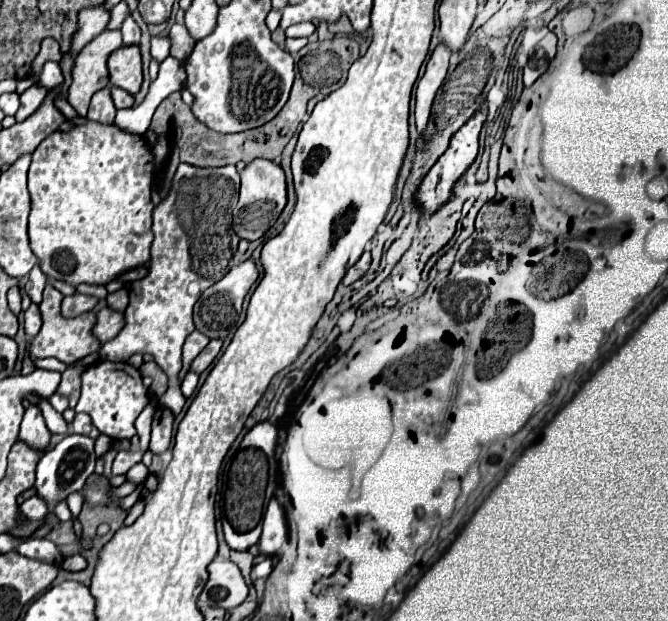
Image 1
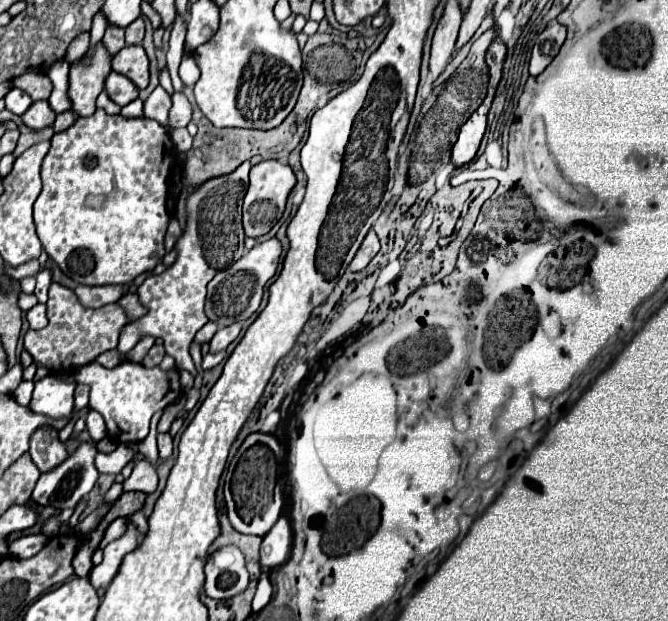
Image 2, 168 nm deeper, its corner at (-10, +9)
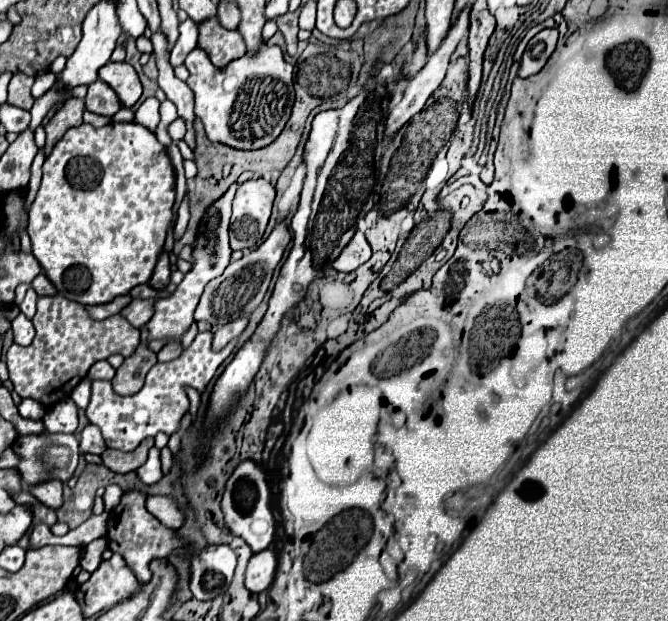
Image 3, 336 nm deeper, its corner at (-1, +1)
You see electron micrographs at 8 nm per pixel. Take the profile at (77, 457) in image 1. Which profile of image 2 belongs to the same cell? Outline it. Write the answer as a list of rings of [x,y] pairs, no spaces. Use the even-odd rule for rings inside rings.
[[[80,443],[78,449],[62,463],[58,465],[58,469],[54,469],[54,473],[46,473],[38,479],[34,493],[30,497],[30,501],[34,501],[40,507],[54,507],[54,509],[66,509],[66,507],[76,507],[76,503],[90,493],[90,489],[94,487],[96,479],[98,479],[98,471],[94,467],[94,457],[96,457],[96,445],[92,443]]]

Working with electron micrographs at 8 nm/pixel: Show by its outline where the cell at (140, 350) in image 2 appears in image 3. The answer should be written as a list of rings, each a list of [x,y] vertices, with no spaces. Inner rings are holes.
[[[53,295],[53,297],[39,297],[37,301],[37,313],[33,317],[33,325],[35,325],[35,339],[29,347],[21,347],[17,343],[13,343],[5,355],[5,361],[7,361],[7,367],[9,367],[9,379],[13,381],[15,385],[15,391],[21,395],[21,397],[31,397],[31,399],[37,399],[41,401],[45,407],[51,407],[55,405],[57,401],[65,399],[71,395],[71,391],[75,389],[75,385],[85,379],[89,367],[95,363],[95,361],[101,361],[101,359],[107,359],[109,355],[113,353],[121,353],[123,357],[129,357],[137,347],[139,347],[139,329],[135,329],[133,325],[129,325],[127,319],[123,319],[121,315],[113,315],[105,321],[95,321],[87,315],[85,307],[75,303],[75,301],[69,301],[67,297],[63,295]]]

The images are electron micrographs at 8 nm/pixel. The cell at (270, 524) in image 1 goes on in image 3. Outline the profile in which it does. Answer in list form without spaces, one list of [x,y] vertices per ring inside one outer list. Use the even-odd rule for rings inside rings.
[[[263,549],[261,553],[255,553],[249,559],[247,565],[247,575],[245,575],[245,585],[251,593],[261,593],[273,583],[273,575],[277,569],[277,553],[275,549]]]

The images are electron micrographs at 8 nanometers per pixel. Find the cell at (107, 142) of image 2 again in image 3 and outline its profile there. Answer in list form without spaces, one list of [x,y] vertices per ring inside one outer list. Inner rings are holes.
[[[83,123],[83,125],[75,127],[75,129],[69,129],[61,137],[61,141],[53,147],[53,151],[47,155],[47,159],[43,163],[41,187],[37,191],[35,201],[31,203],[29,225],[27,225],[27,233],[29,233],[31,245],[33,245],[33,255],[41,263],[41,267],[43,267],[45,275],[49,277],[49,281],[67,299],[77,301],[81,305],[107,303],[117,295],[129,293],[135,285],[149,283],[153,267],[157,263],[157,257],[159,257],[159,253],[163,249],[167,229],[169,229],[171,219],[173,219],[173,203],[175,203],[175,169],[173,169],[173,165],[169,161],[167,149],[157,141],[155,133],[151,133],[147,127],[143,127],[139,123],[113,123],[113,125],[105,125],[101,129],[97,129],[97,127],[89,125],[89,123]]]

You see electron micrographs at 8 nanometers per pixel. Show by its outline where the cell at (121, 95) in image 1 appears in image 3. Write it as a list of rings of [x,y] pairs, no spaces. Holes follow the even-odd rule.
[[[101,79],[89,85],[87,97],[85,97],[85,107],[97,115],[113,117],[121,109],[121,101],[117,101],[117,95],[109,85],[105,85]]]

